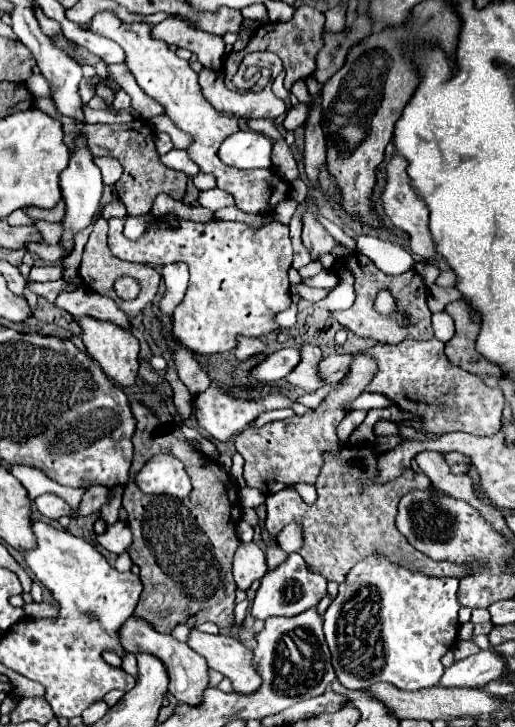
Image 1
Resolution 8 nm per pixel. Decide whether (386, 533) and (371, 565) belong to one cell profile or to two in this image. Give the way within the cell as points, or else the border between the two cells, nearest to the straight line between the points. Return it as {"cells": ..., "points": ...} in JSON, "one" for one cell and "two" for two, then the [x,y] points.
{"cells":"two","points":[[346,577],[348,572],[351,572],[351,569],[360,560],[374,552],[383,553],[383,555],[391,557],[392,560],[403,563]]}

